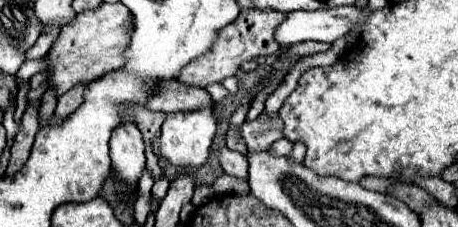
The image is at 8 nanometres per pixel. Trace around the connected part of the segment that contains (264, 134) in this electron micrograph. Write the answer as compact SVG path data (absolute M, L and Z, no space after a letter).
M261 113L255 121L241 125L241 137L245 139L249 151L267 151L273 141L281 139L281 129L283 123L279 115L269 117Z

